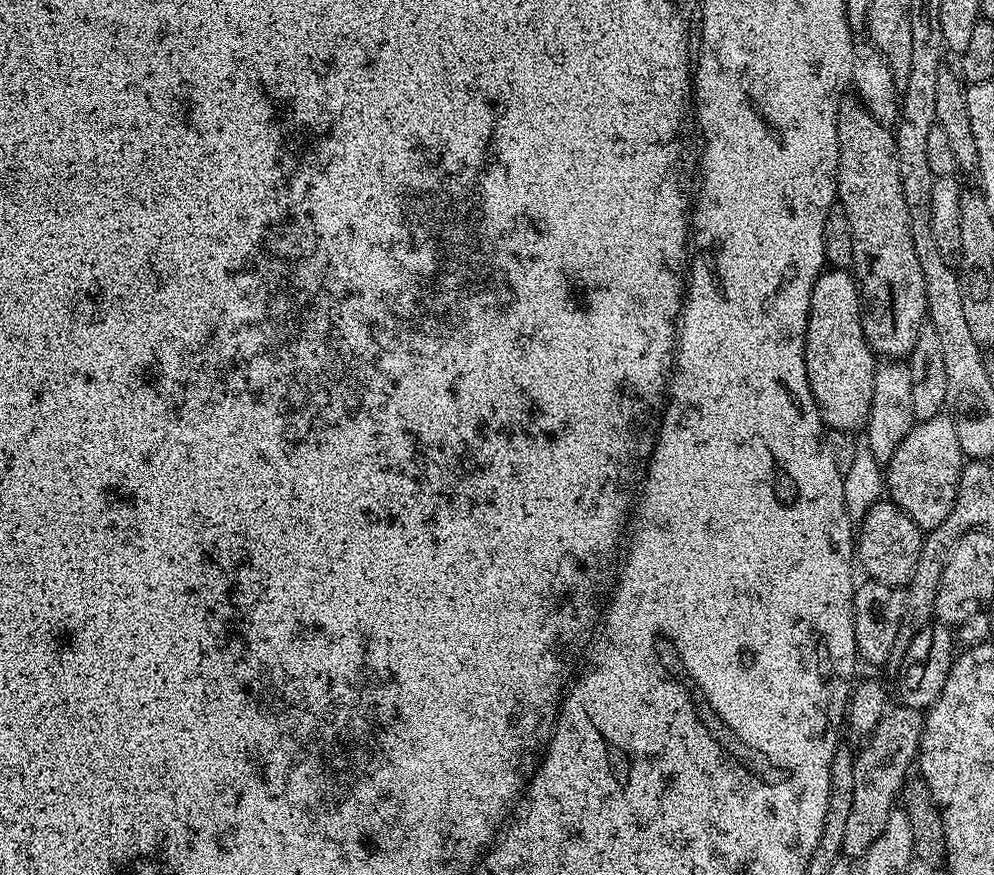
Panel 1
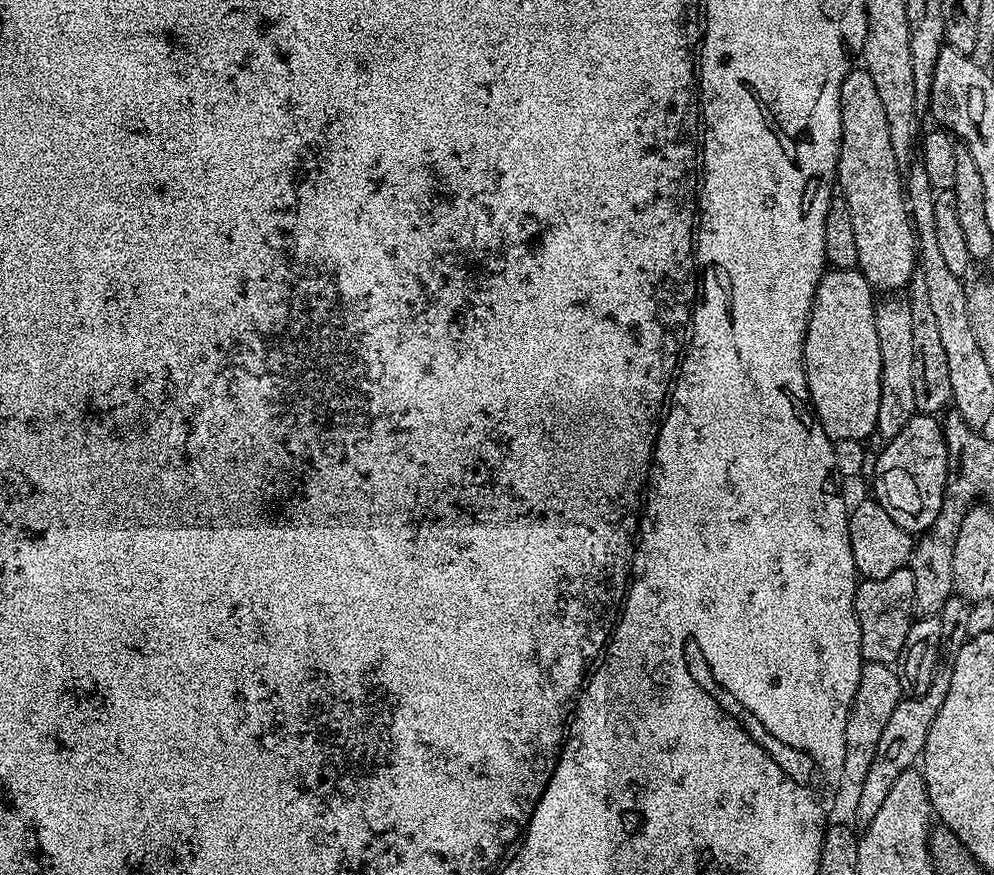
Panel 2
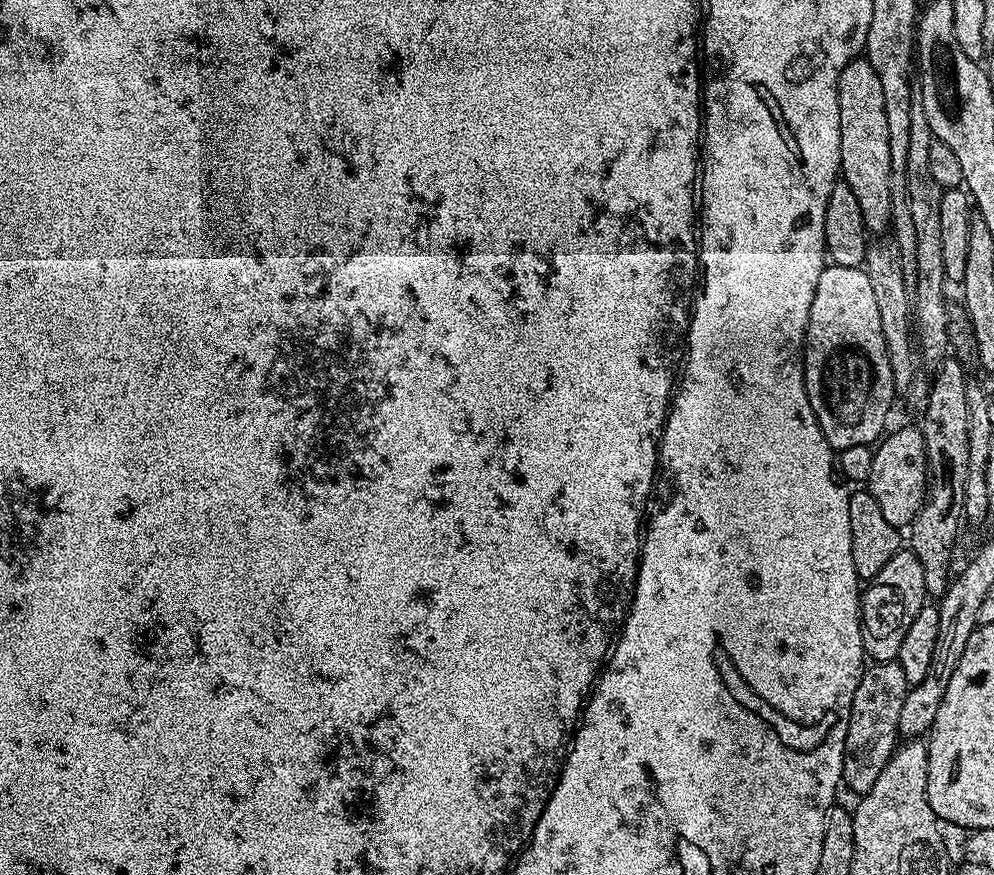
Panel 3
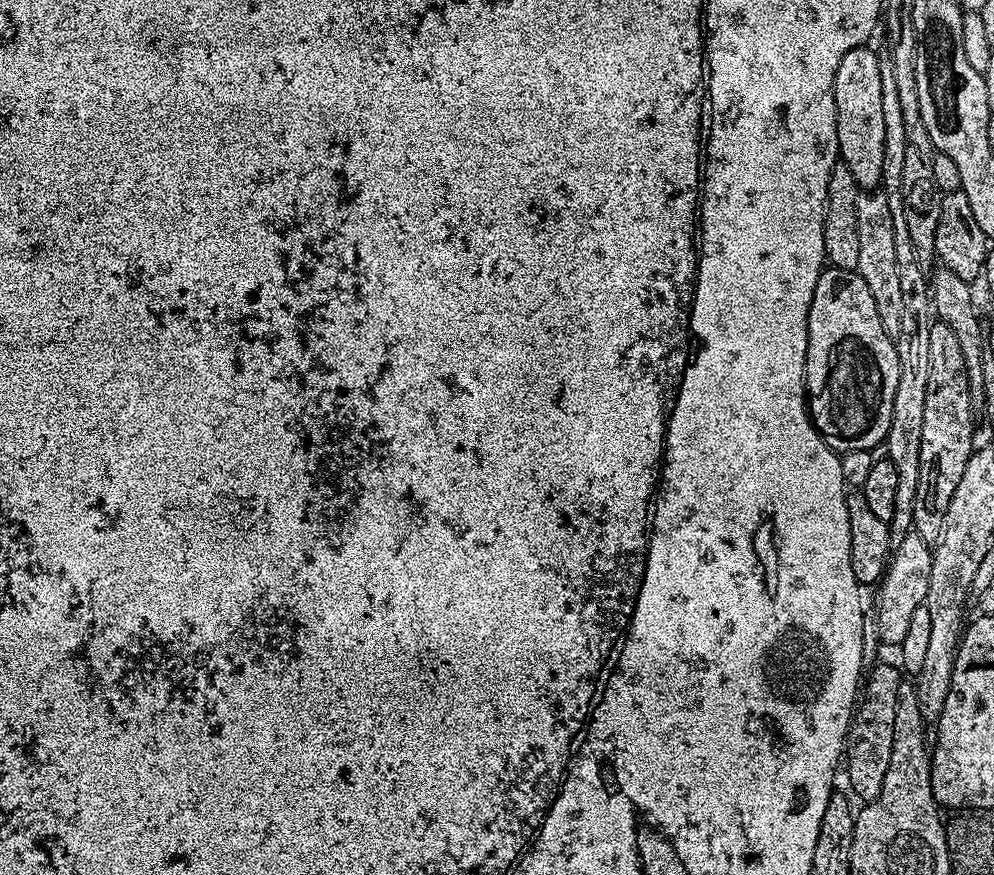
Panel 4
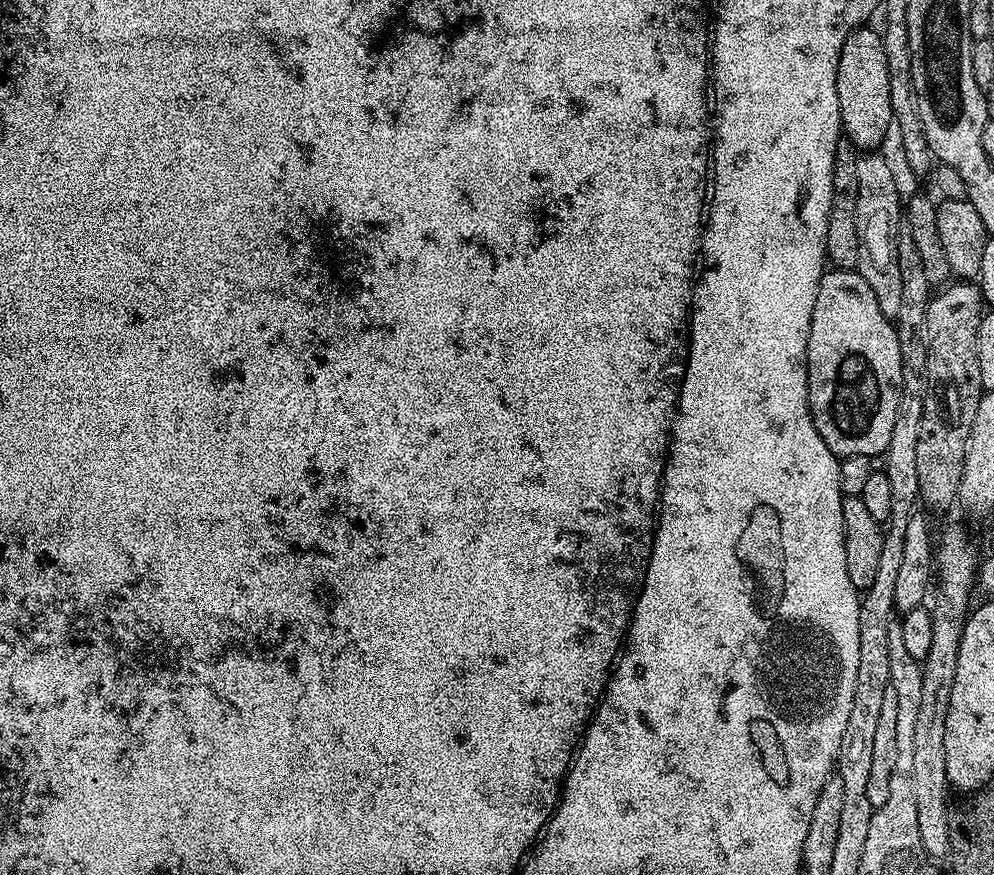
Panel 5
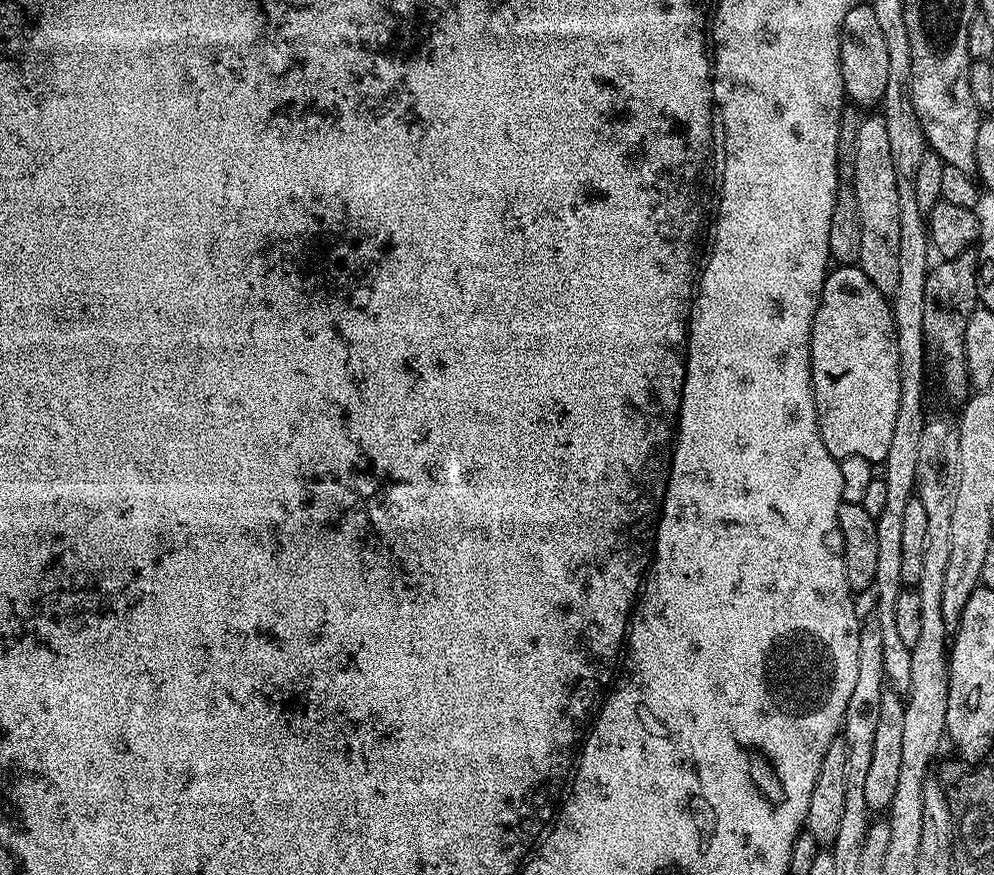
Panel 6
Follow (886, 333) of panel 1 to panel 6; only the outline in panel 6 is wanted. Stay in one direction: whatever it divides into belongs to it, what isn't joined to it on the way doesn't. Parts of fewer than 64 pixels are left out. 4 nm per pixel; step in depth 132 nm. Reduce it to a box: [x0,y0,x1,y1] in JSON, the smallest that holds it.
[840,2,890,110]

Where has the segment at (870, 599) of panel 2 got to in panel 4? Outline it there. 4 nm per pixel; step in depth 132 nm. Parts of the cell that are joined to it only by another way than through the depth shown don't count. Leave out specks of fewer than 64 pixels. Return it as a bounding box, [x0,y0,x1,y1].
[876,530,933,646]

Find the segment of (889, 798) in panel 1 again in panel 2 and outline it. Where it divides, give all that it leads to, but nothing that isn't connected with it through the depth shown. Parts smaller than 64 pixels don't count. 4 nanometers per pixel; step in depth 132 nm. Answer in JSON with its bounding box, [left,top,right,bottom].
[856,595,972,825]

